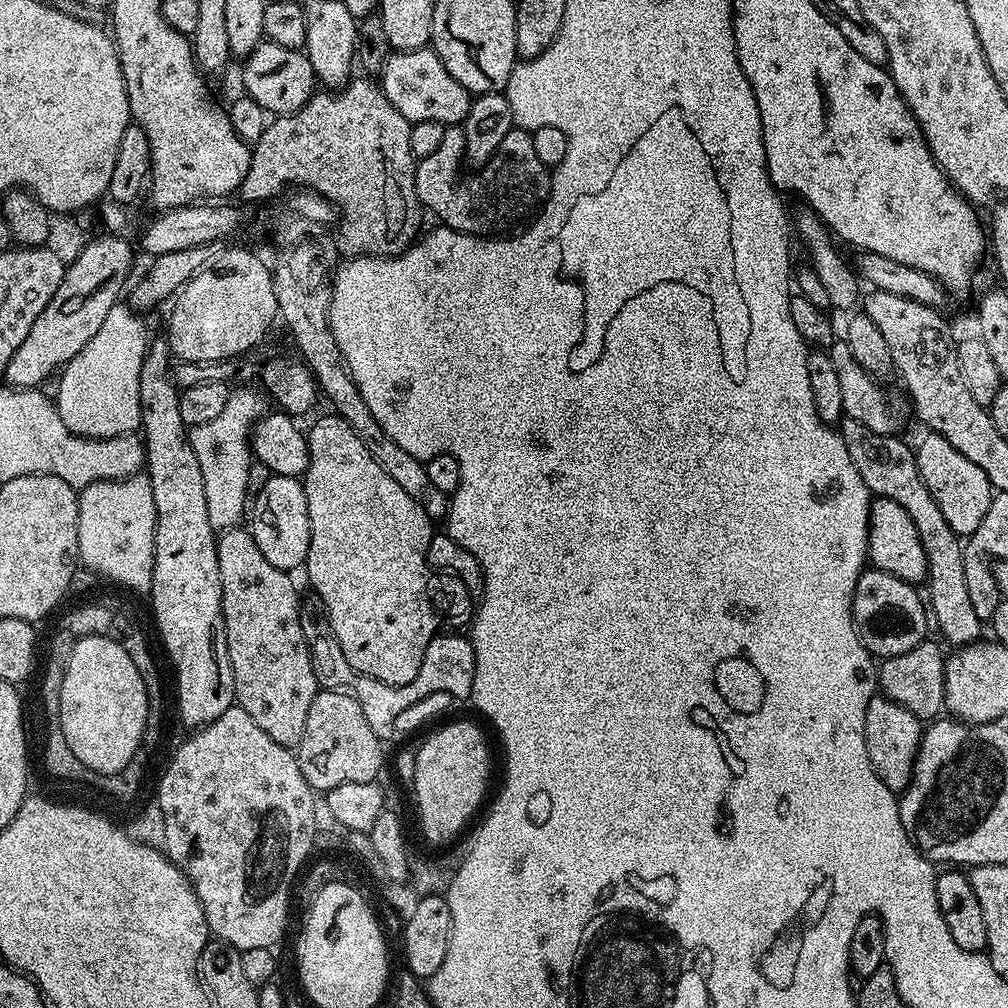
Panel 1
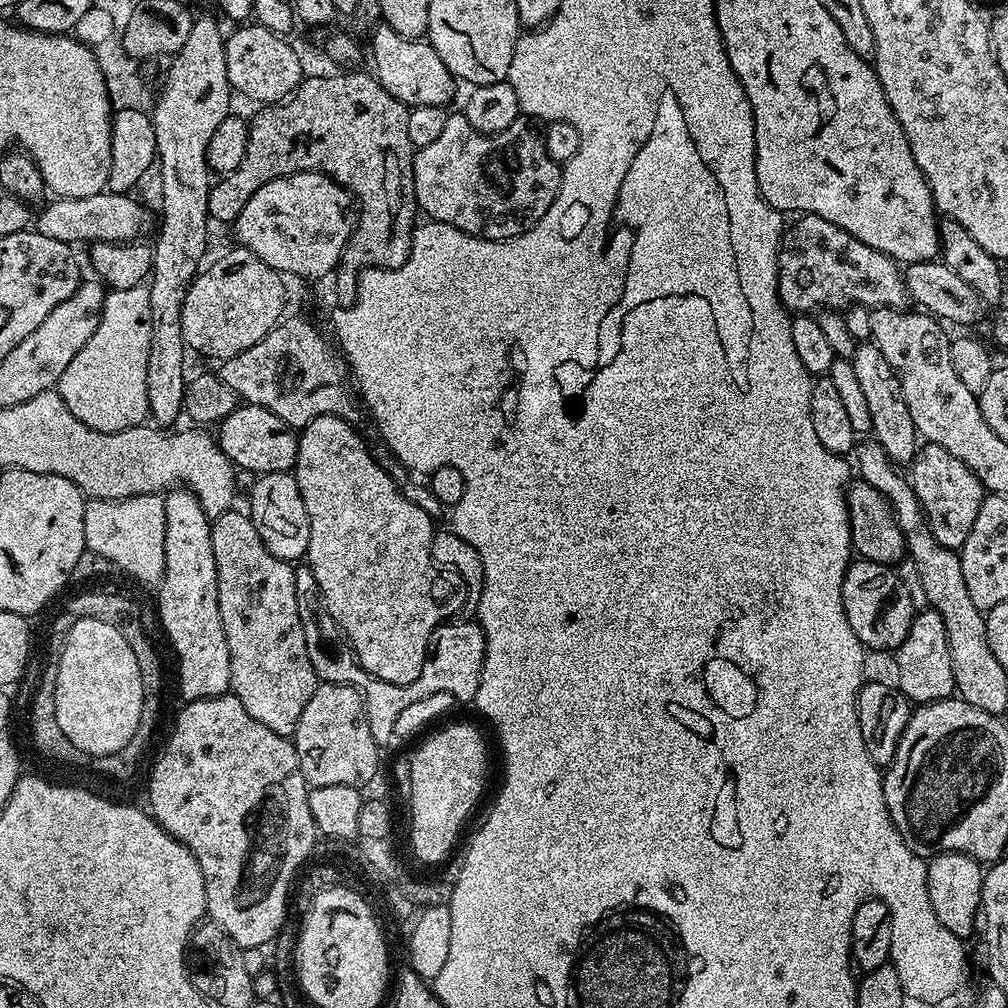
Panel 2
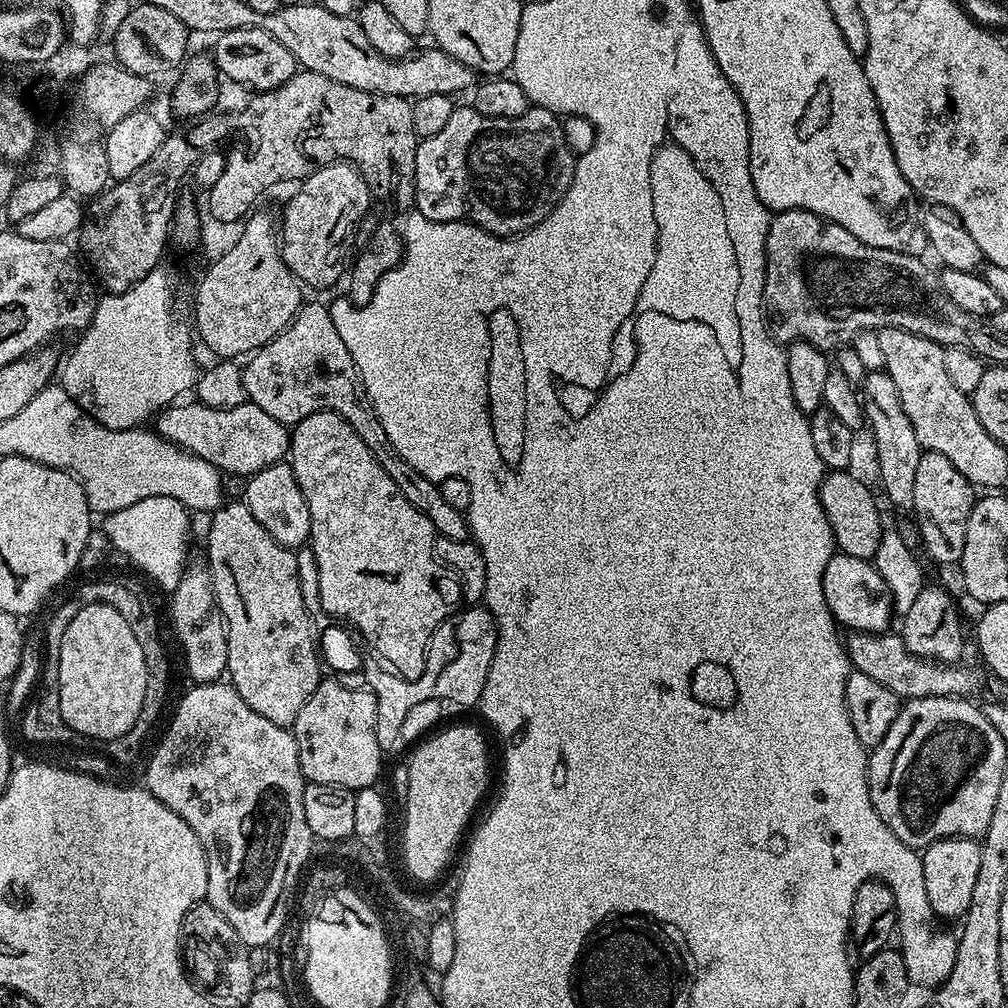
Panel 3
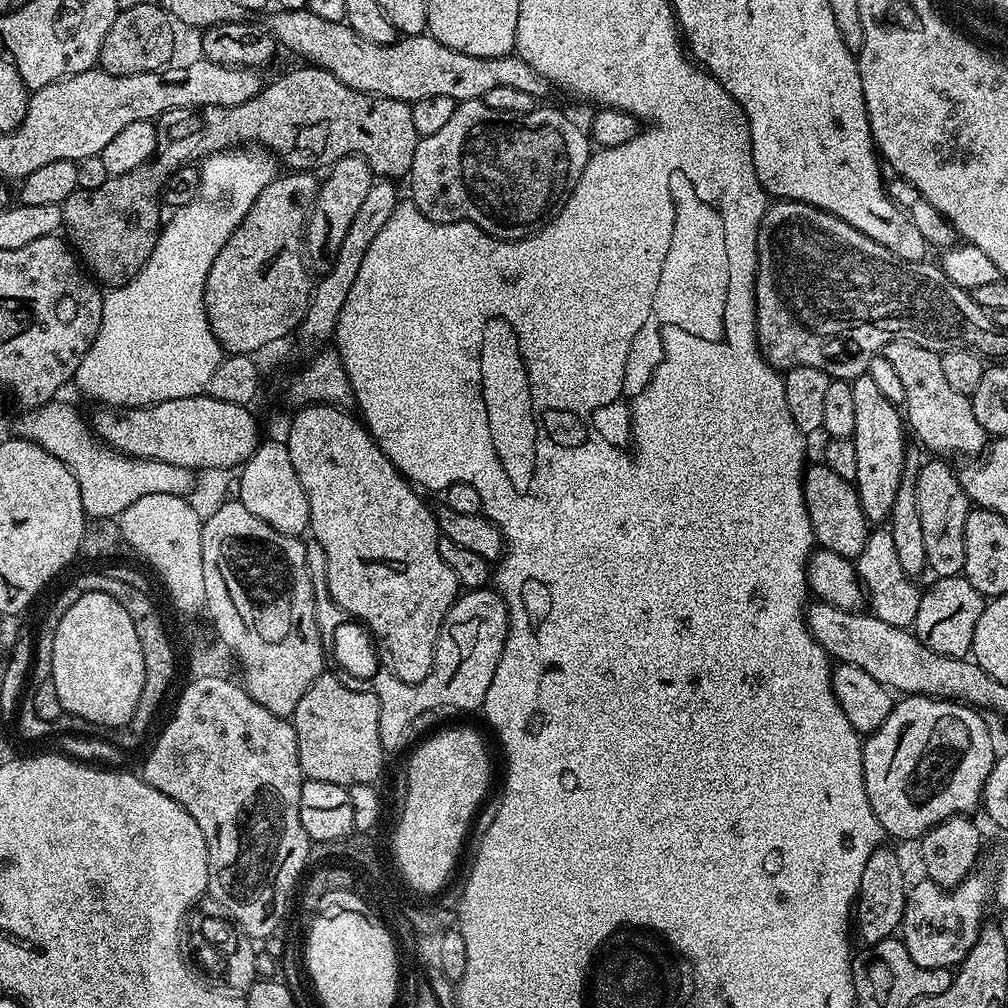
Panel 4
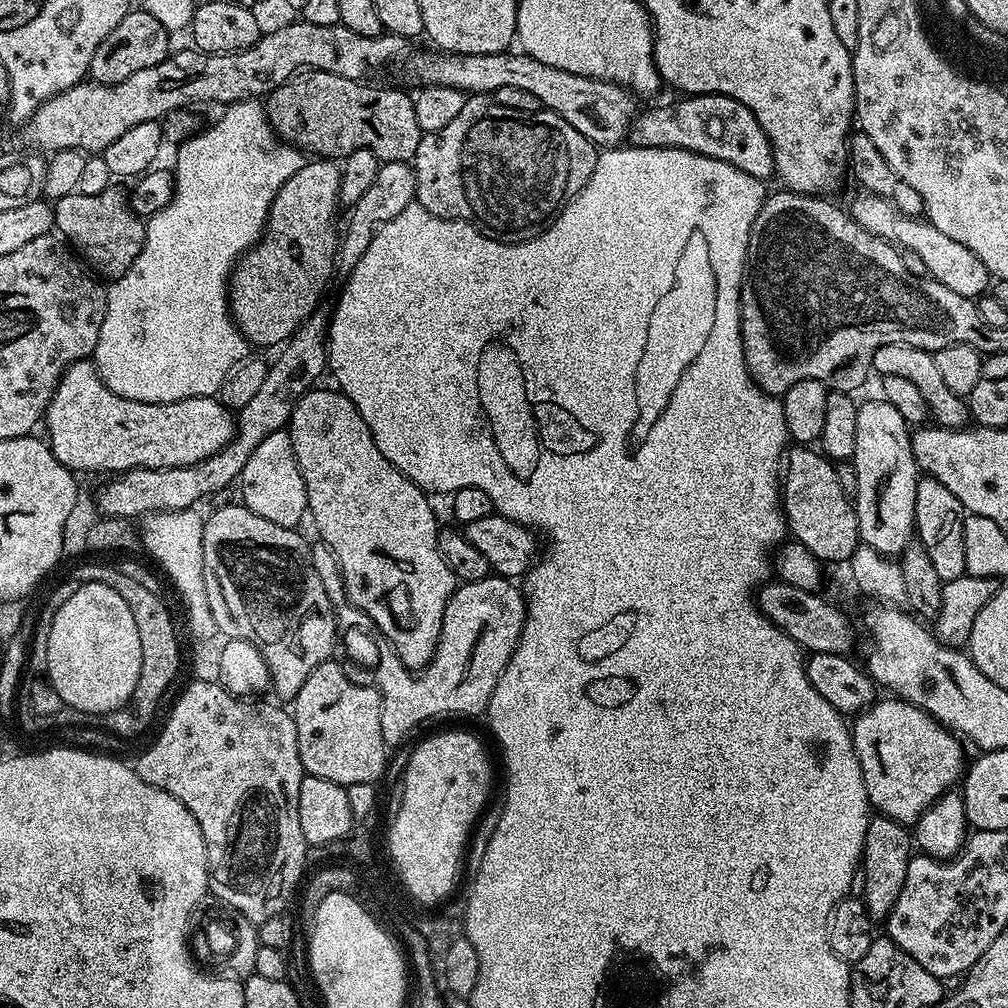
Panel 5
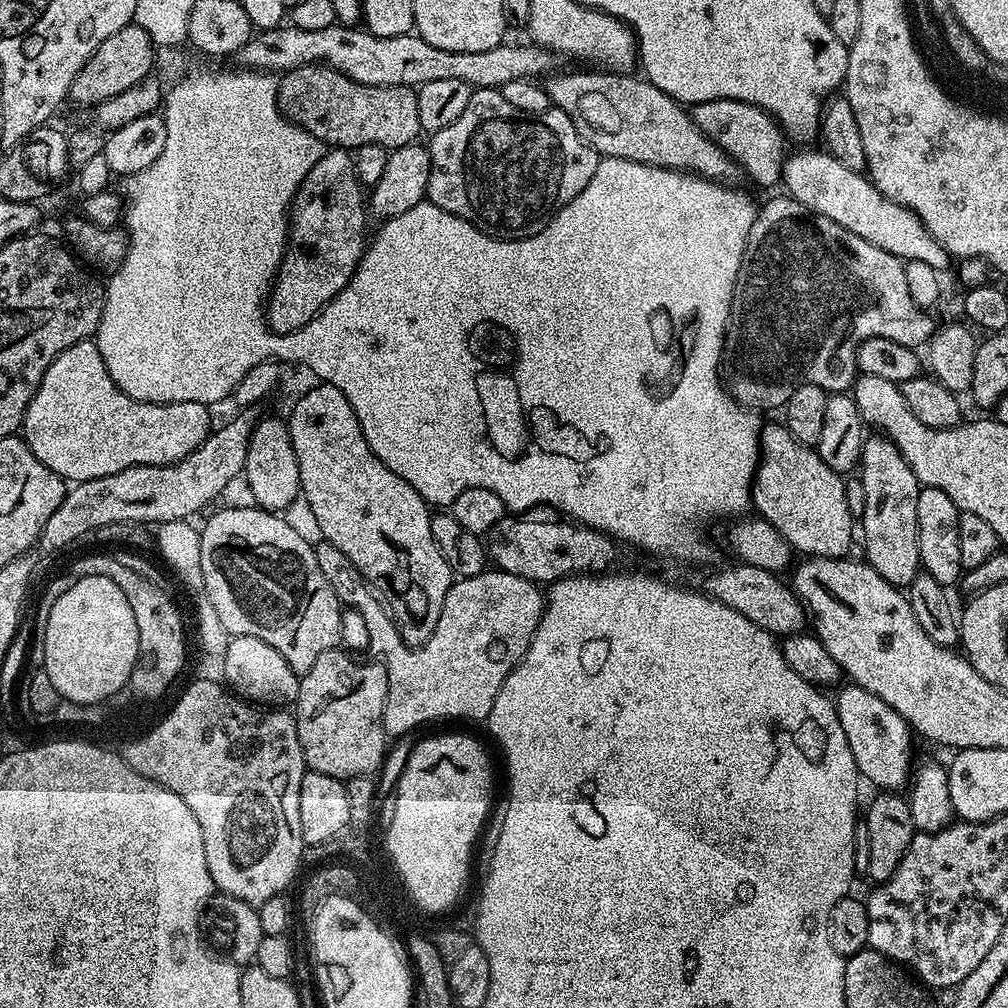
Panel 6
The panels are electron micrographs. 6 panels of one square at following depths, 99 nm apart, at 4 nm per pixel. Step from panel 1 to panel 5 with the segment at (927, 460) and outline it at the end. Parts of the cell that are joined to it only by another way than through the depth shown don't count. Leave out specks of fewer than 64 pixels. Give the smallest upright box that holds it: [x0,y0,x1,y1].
[914,475,966,581]

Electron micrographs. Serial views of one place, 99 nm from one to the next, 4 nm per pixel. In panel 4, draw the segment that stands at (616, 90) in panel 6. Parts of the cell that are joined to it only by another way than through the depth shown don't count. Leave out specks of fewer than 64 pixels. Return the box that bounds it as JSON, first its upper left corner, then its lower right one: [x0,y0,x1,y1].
[270,8,550,102]

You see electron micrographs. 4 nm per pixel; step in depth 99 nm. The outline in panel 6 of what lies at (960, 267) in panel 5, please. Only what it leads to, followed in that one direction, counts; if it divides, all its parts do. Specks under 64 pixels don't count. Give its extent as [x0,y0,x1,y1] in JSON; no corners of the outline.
[782,150,950,270]

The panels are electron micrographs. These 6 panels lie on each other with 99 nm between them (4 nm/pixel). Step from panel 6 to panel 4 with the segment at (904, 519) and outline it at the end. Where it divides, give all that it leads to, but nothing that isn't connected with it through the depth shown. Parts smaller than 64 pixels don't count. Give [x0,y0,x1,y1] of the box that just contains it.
[850,374,906,526]

